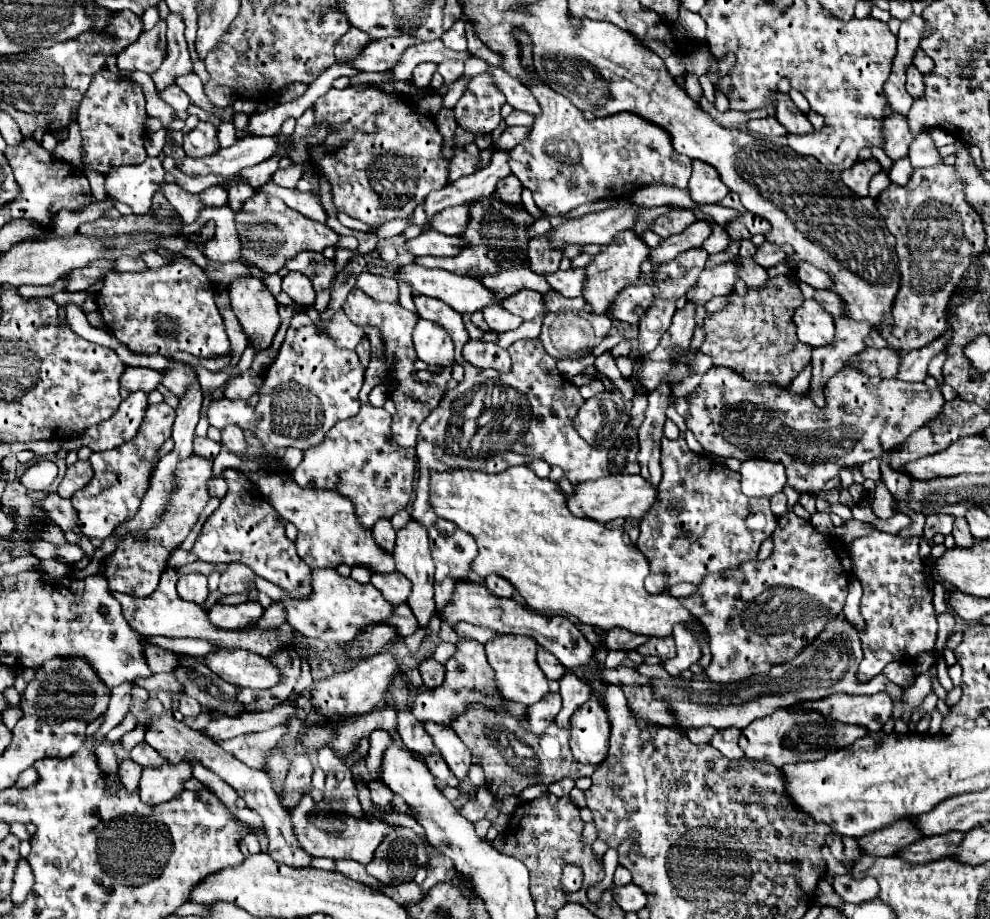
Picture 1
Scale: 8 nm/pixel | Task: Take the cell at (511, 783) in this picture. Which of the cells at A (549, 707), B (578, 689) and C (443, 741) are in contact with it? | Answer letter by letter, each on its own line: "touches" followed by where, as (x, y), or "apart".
A: touches (529, 731)
B: touches (560, 727)
C: touches (463, 742)

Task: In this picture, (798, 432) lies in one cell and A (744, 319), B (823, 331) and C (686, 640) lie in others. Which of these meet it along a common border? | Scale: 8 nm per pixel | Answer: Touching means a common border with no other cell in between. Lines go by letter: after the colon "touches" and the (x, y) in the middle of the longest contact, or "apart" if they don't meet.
A: touches (750, 379)
B: apart
C: apart

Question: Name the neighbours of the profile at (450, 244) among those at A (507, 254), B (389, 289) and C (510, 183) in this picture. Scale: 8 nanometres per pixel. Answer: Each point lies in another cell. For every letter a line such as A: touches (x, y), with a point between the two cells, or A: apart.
A: touches (445, 256)
B: apart
C: apart

